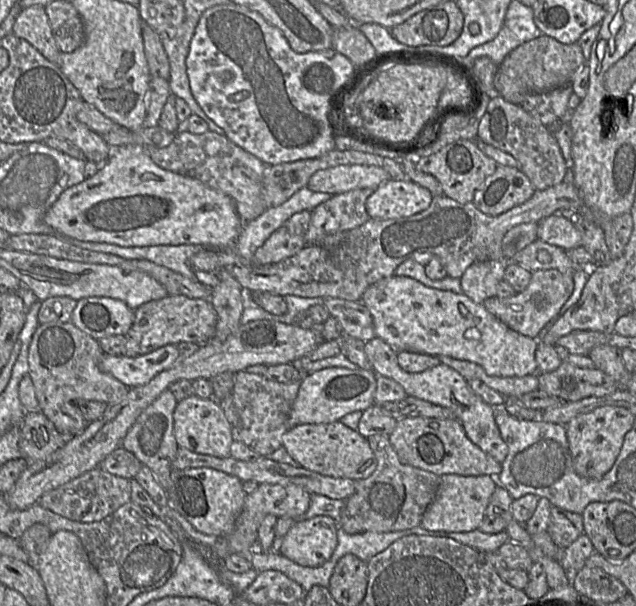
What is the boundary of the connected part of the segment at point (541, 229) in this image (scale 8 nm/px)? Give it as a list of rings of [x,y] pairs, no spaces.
[[[553,214],[538,223],[538,238],[565,251],[582,245],[579,231],[562,214]]]

